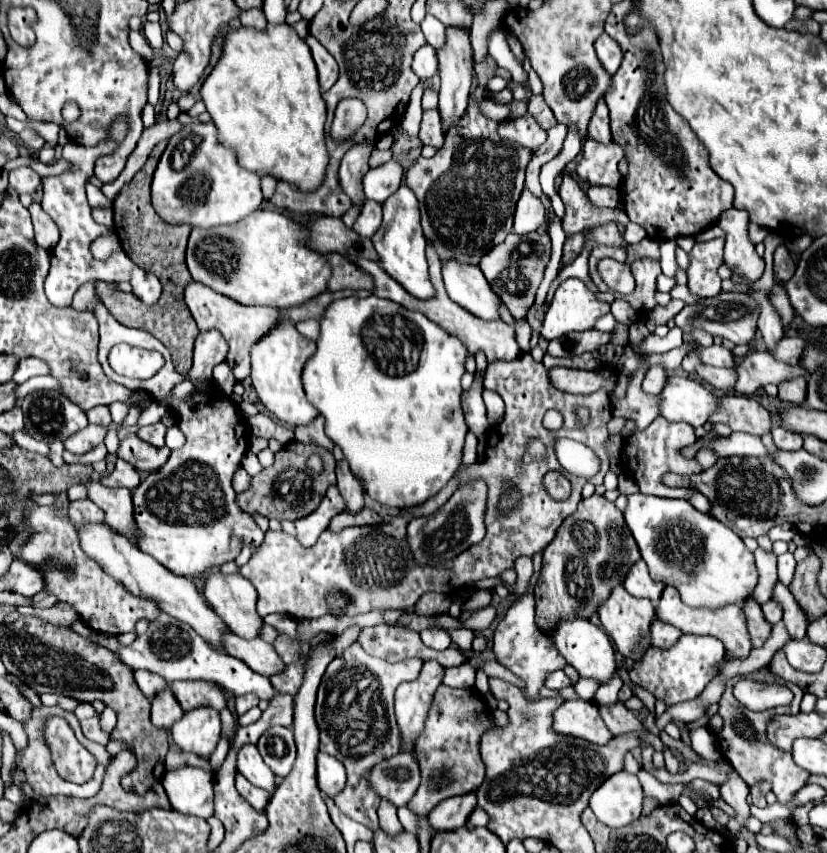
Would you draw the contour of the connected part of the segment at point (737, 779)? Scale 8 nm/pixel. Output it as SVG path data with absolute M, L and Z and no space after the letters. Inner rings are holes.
M725 767L727 771L727 781L721 785L721 799L731 805L735 811L741 811L741 823L745 817L749 817L749 805L745 797L749 795L749 785L741 779L741 775L733 767Z

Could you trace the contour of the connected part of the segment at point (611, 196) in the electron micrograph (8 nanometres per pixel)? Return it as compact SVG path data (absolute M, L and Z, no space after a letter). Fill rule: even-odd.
M589 187L589 199L597 207L617 207L619 205L619 189L615 187Z

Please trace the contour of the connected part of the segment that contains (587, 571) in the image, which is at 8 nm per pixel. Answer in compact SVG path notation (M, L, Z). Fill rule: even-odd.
M595 493L583 499L577 513L563 521L555 539L543 551L543 569L535 587L537 625L549 631L549 621L561 621L561 617L593 617L611 589L623 583L629 565L637 559L641 555L633 535L625 529L623 513L603 495ZM557 589L569 595L557 595Z

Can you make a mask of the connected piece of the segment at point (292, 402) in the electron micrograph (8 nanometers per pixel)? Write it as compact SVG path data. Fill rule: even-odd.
M281 317L273 329L263 335L259 341L251 345L251 379L253 387L261 399L261 403L283 423L297 427L297 425L307 425L317 417L317 409L307 401L303 385L301 385L301 369L307 361L309 355L315 353L315 343L305 339L295 325L287 319Z

